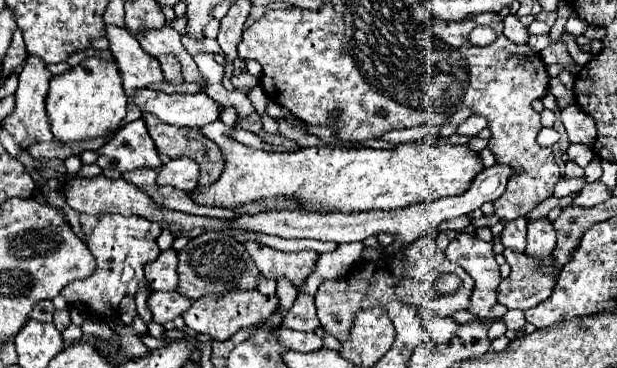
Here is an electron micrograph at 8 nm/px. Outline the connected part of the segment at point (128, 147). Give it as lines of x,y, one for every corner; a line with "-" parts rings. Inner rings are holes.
137,119
121,127
119,133
115,133
115,137
111,137
99,149
95,163
101,169
117,169
119,173
133,171
137,167
161,167
159,153
147,133
143,119

